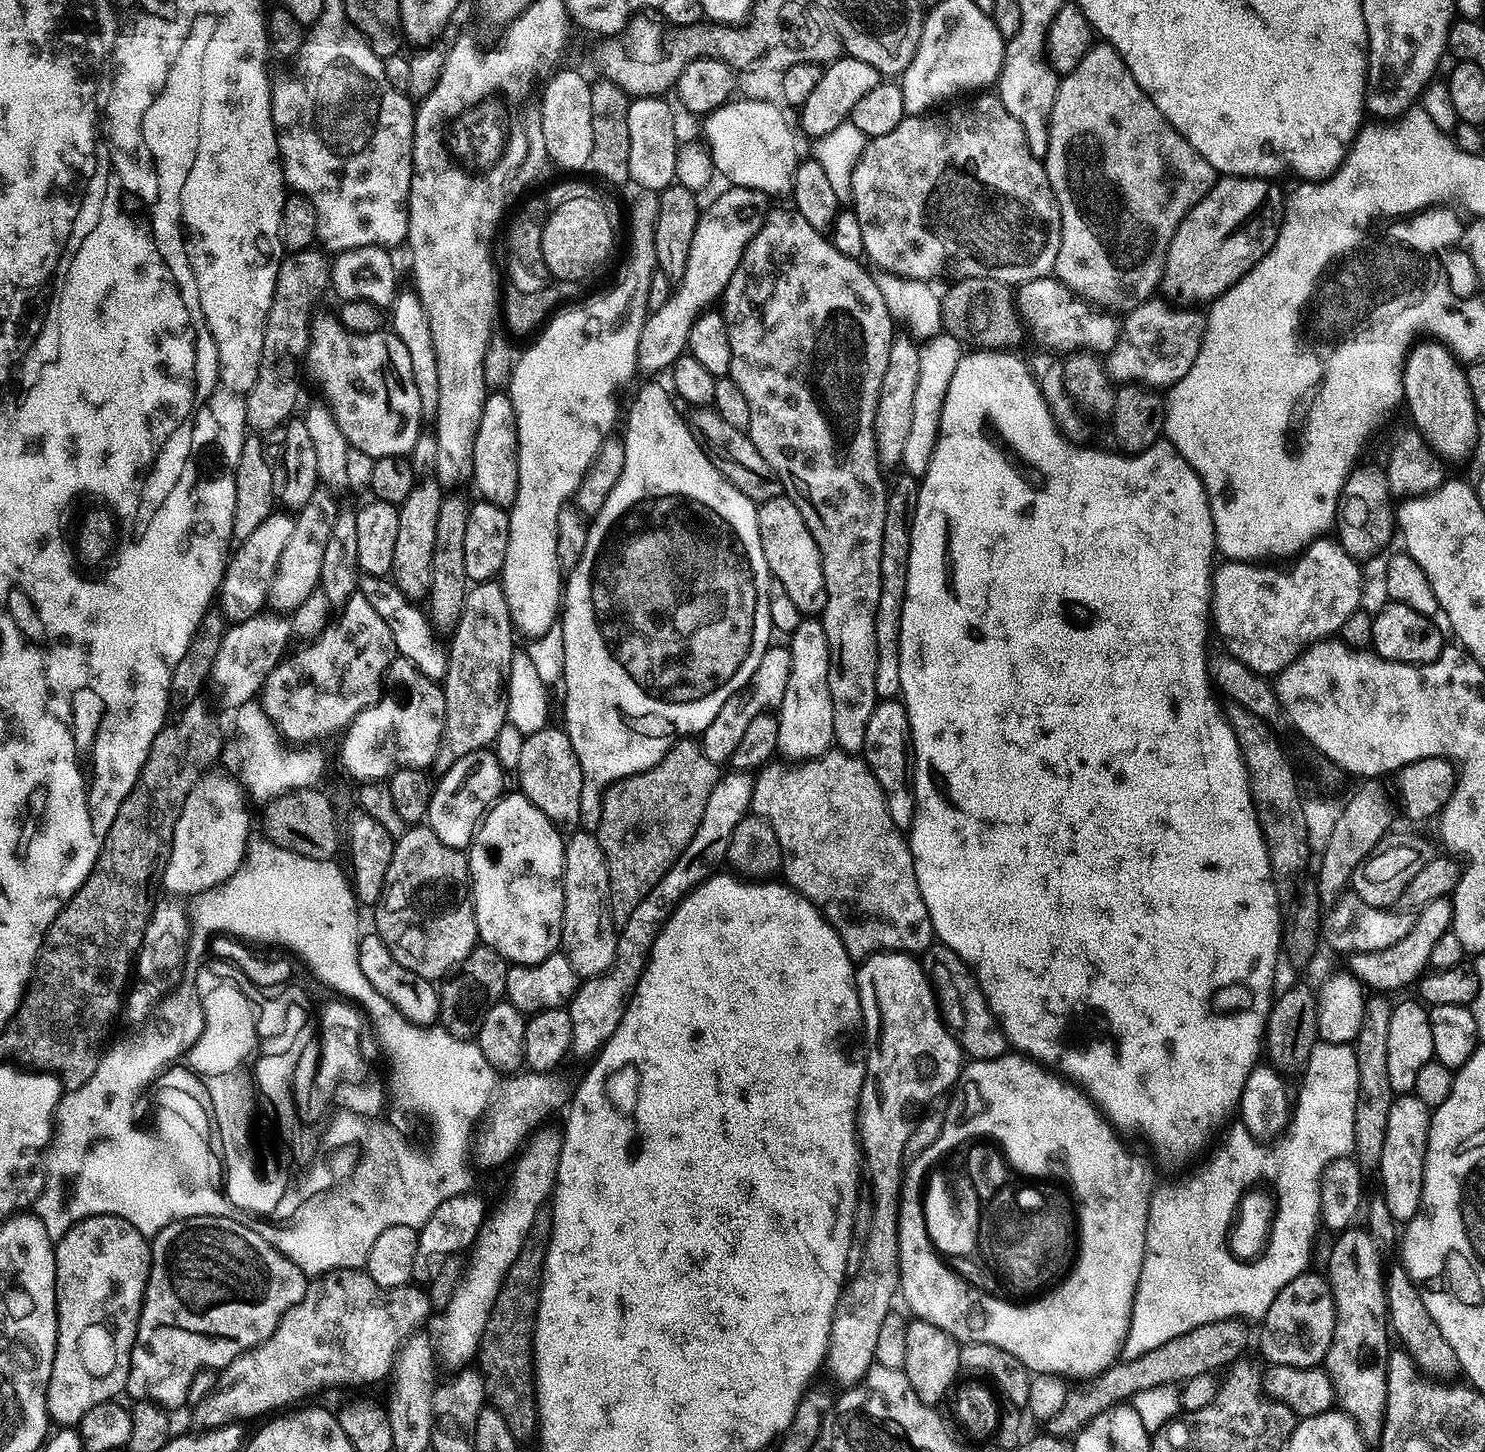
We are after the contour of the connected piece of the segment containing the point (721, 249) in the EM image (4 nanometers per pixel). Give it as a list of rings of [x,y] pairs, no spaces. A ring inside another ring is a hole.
[[[725,187],[725,192],[705,207],[694,230],[694,242],[690,242],[690,254],[686,258],[686,274],[671,289],[671,296],[661,309],[649,311],[642,326],[642,338],[638,350],[639,371],[660,372],[671,369],[673,362],[685,355],[690,338],[690,326],[709,306],[723,297],[730,282],[730,274],[738,270],[738,262],[746,246],[758,234],[768,219],[770,197],[767,192],[753,188]]]

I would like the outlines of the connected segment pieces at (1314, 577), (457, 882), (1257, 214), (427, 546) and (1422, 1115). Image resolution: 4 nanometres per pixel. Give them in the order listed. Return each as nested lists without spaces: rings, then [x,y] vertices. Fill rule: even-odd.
[[[1321,538],[1312,541],[1303,552],[1299,553],[1285,568],[1275,568],[1272,562],[1249,562],[1246,560],[1228,560],[1224,565],[1217,567],[1212,574],[1212,614],[1211,623],[1214,625],[1214,632],[1225,640],[1227,651],[1231,652],[1236,659],[1241,660],[1246,666],[1250,666],[1250,670],[1259,672],[1265,678],[1275,677],[1284,668],[1290,666],[1295,660],[1299,659],[1304,652],[1308,651],[1315,644],[1319,644],[1323,640],[1335,637],[1339,633],[1342,622],[1346,622],[1346,618],[1350,618],[1350,614],[1354,614],[1360,607],[1360,599],[1364,596],[1364,576],[1360,573],[1362,568],[1361,561],[1355,560],[1350,554],[1346,554],[1346,550],[1340,545],[1339,539]]]
[[[409,826],[394,843],[390,870],[386,870],[386,882],[374,912],[375,935],[386,942],[390,954],[406,970],[439,981],[478,944],[467,855],[454,846],[446,846],[427,826]]]
[[[1224,176],[1217,179],[1214,187],[1206,194],[1206,198],[1202,198],[1202,202],[1198,202],[1198,206],[1194,206],[1190,214],[1182,218],[1170,242],[1162,281],[1163,295],[1169,301],[1192,306],[1197,303],[1195,300],[1211,302],[1226,290],[1230,290],[1230,286],[1241,280],[1274,246],[1280,233],[1280,223],[1284,220],[1285,199],[1285,189],[1280,189],[1276,182],[1268,178]]]
[[[420,478],[415,481],[410,494],[399,504],[398,539],[394,545],[394,566],[390,573],[393,584],[409,599],[419,599],[431,590],[431,563],[434,553],[434,538],[437,533],[438,510],[446,495],[445,489],[435,478]]]
[[[1400,1094],[1393,1099],[1386,1122],[1386,1142],[1382,1142],[1382,1158],[1378,1165],[1380,1184],[1386,1207],[1397,1222],[1414,1218],[1422,1202],[1424,1163],[1428,1145],[1428,1127],[1432,1112],[1415,1094]]]

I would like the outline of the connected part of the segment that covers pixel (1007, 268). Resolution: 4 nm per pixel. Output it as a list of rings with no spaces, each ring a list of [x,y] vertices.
[[[980,94],[976,98],[973,104],[968,104],[965,108],[956,108],[949,116],[905,115],[904,120],[898,122],[894,130],[890,130],[890,134],[871,137],[865,143],[864,152],[852,171],[850,207],[858,214],[858,223],[862,226],[862,246],[867,263],[877,264],[881,268],[881,273],[899,277],[901,280],[936,282],[939,276],[949,276],[949,281],[952,282],[984,278],[997,280],[1009,286],[1019,286],[1034,279],[1047,277],[1055,269],[1060,245],[1060,211],[1041,157],[1034,155],[1030,150],[1026,136],[1022,134],[1022,126],[1018,126],[1018,122],[1011,117],[1010,110],[1002,106],[999,95]]]

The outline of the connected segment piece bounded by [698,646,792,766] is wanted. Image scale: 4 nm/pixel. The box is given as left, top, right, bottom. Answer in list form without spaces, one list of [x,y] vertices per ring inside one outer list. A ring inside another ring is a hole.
[[[768,647],[766,654],[762,654],[762,662],[758,662],[758,670],[754,670],[748,687],[737,692],[735,696],[731,696],[726,706],[718,710],[714,722],[710,722],[710,726],[706,726],[706,730],[699,733],[699,746],[706,754],[706,758],[710,758],[710,762],[714,762],[717,766],[728,762],[741,742],[742,734],[749,728],[750,722],[759,715],[780,709],[782,694],[786,694],[786,682],[790,678],[791,653],[791,647]]]

